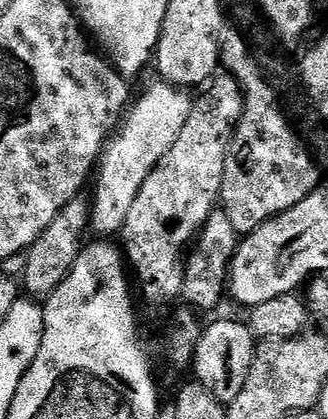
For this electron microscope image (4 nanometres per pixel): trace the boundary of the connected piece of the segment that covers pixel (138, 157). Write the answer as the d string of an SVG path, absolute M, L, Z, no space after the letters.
M168 83L160 84L151 86L138 101L136 98L132 102L123 124L101 154L99 168L95 173L97 190L91 196L91 229L94 234L120 234L121 228L127 223L131 206L135 204L135 198L143 183L147 183L147 175L151 175L163 155L171 151L175 139L179 139L179 131L183 131L191 115L194 98L188 97L184 88Z

